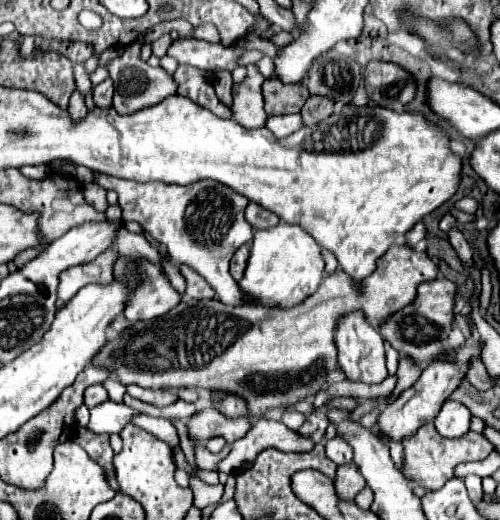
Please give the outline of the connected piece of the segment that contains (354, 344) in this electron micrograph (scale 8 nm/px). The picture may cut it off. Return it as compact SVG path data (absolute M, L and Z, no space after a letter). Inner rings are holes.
M362 311L346 313L338 319L334 343L338 349L338 363L344 369L350 381L364 381L364 383L380 383L388 377L386 359L384 359L384 341L382 335L366 321Z

